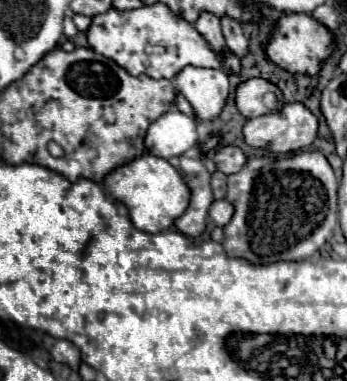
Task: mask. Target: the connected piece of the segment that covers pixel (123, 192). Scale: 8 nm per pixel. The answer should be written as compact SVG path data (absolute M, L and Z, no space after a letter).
M141 155L129 165L121 165L121 169L113 169L109 177L103 181L103 189L117 201L125 203L131 215L131 221L137 229L145 233L161 233L173 225L177 217L189 205L189 187L177 169L173 169L165 159L153 155Z

